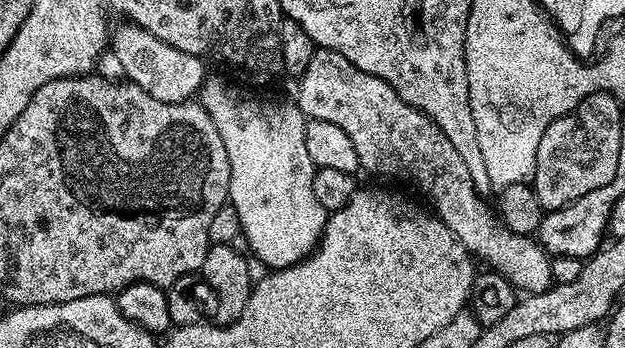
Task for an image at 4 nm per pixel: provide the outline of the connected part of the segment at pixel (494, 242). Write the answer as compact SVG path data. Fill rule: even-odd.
M325 49L315 50L308 69L304 69L297 83L296 102L302 114L307 119L332 121L332 125L340 125L340 129L348 133L352 146L356 148L358 166L363 172L371 171L372 174L383 175L386 179L399 179L402 183L411 183L424 198L430 199L429 206L433 214L442 219L444 225L448 225L448 229L452 229L452 233L466 246L471 256L479 260L482 258L487 268L503 275L519 292L535 295L544 293L549 287L554 286L552 259L546 248L529 235L518 235L495 218L491 204L489 207L486 204L487 200L475 189L464 160L460 158L460 153L456 153L452 141L444 137L444 133L427 115L401 99L396 89L392 89L392 85L388 85L372 73L364 73L356 65L352 65L348 57Z

